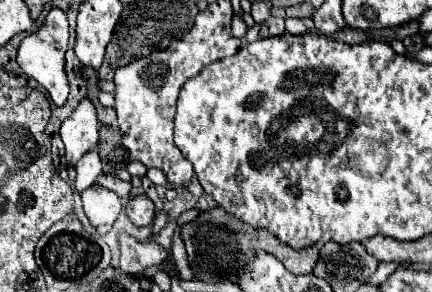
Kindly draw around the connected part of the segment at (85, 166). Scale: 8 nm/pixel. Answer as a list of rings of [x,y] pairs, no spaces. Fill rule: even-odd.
[[[98,150],[88,152],[88,156],[84,156],[84,160],[80,160],[76,166],[76,180],[74,180],[74,188],[78,192],[84,192],[84,188],[92,186],[96,182],[96,178],[102,172],[100,166],[100,158],[98,158]]]

